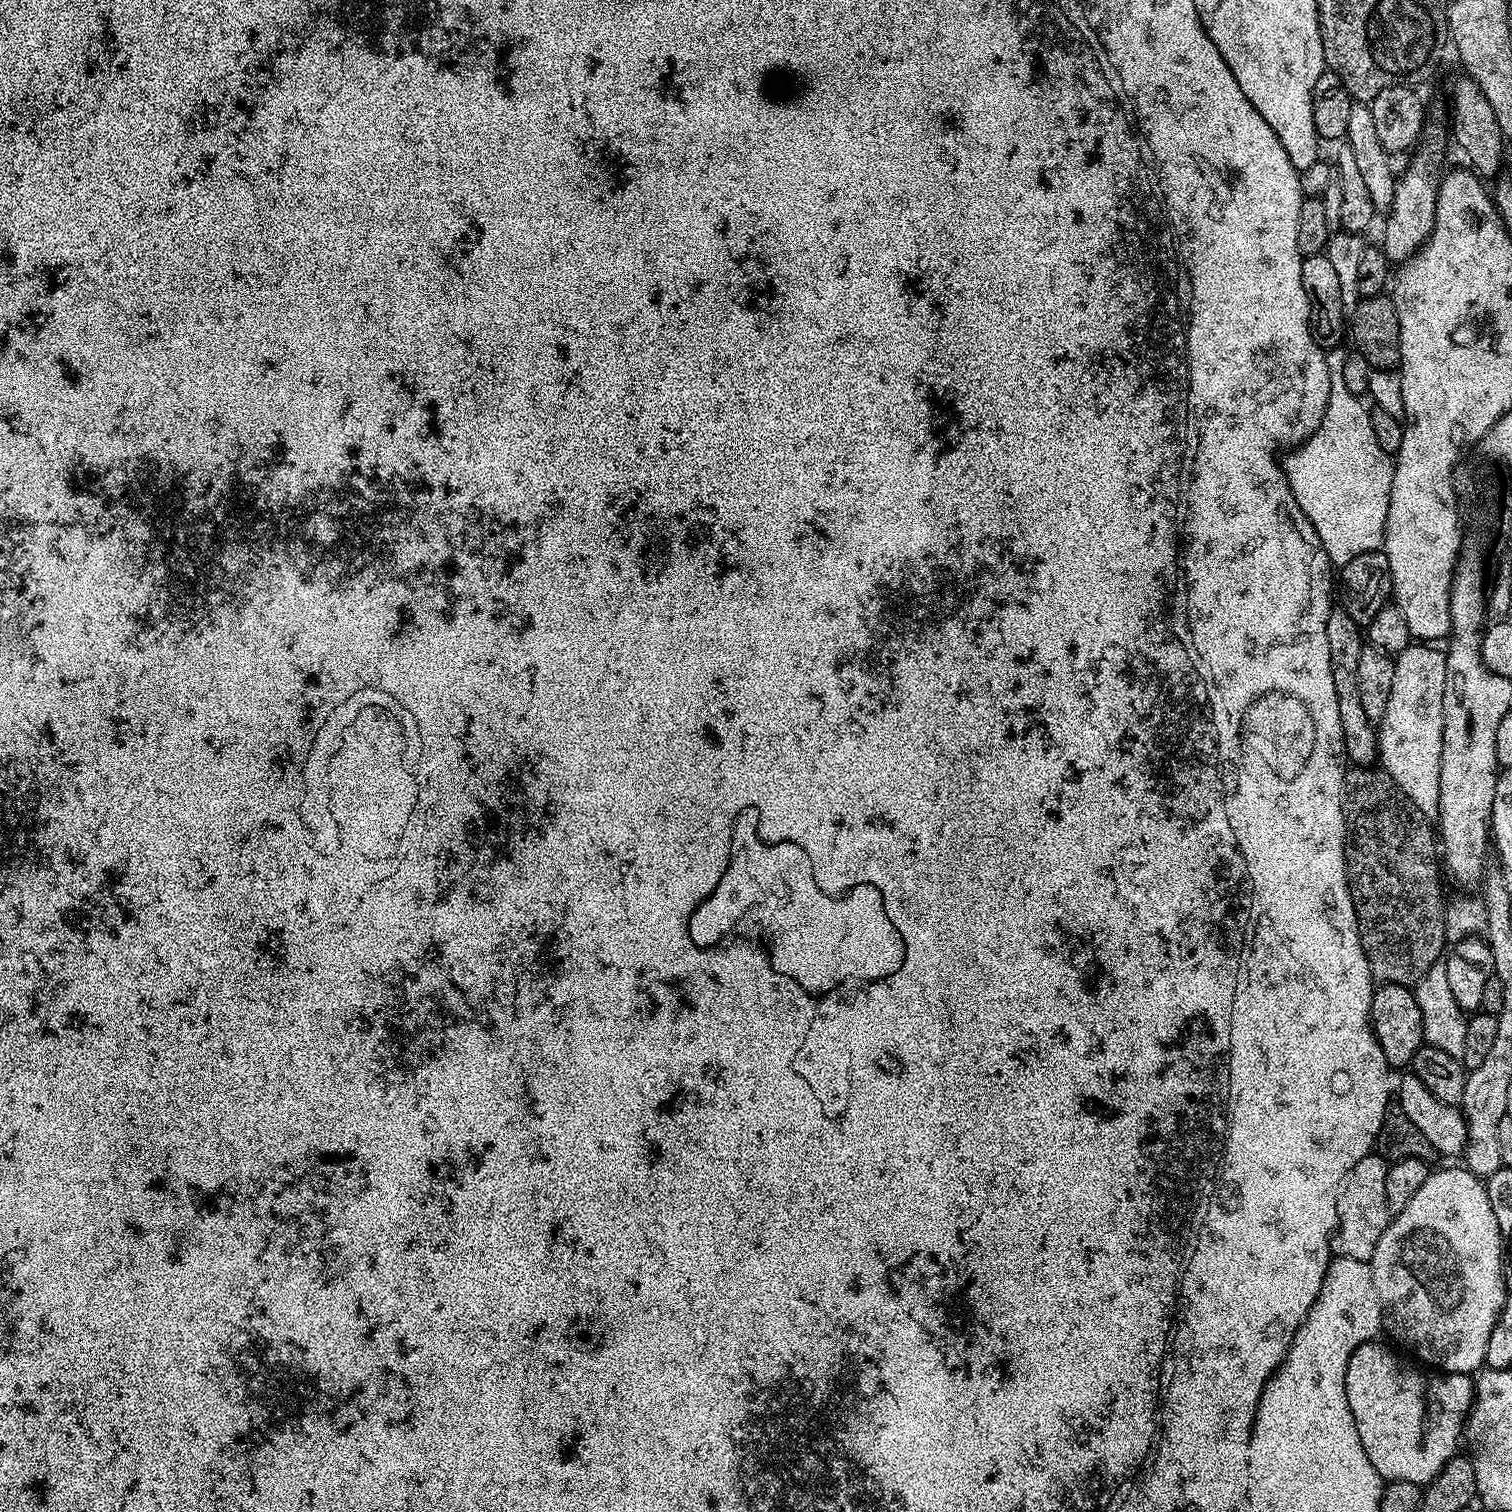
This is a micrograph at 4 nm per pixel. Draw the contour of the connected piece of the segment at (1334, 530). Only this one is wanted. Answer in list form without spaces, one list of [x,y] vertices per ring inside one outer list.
[[[1332,346],[1326,352],[1330,398],[1318,430],[1282,460],[1296,505],[1314,526],[1333,566],[1342,566],[1350,558],[1358,558],[1358,554],[1383,549],[1386,510],[1390,510],[1390,486],[1396,469],[1393,457],[1374,438],[1369,405],[1346,390],[1346,382],[1342,382],[1342,362],[1346,355],[1342,349]]]

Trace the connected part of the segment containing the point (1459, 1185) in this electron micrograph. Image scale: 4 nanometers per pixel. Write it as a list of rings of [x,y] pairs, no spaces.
[[[1459,1167],[1429,1171],[1414,1198],[1389,1219],[1382,1238],[1378,1238],[1378,1246],[1374,1246],[1370,1263],[1386,1332],[1402,1347],[1409,1348],[1417,1361],[1433,1364],[1428,1365],[1433,1369],[1472,1374],[1481,1367],[1480,1363],[1487,1361],[1490,1334],[1504,1308],[1506,1243],[1500,1235],[1485,1181],[1467,1167]]]

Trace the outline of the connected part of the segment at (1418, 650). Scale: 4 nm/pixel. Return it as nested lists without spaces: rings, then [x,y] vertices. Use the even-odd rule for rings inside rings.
[[[1413,642],[1406,650],[1395,653],[1394,683],[1390,685],[1390,702],[1386,702],[1386,714],[1378,722],[1378,760],[1382,770],[1402,789],[1407,798],[1424,816],[1439,815],[1442,766],[1442,698],[1446,686],[1446,655],[1439,647],[1428,642]]]

